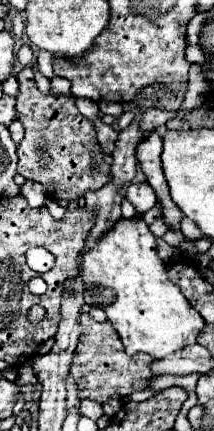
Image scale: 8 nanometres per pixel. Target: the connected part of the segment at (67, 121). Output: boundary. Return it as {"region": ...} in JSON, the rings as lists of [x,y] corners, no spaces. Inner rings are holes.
{"region":[[[31,66],[23,68],[17,74],[19,80],[19,94],[17,94],[17,120],[25,126],[25,138],[21,140],[17,148],[19,164],[17,174],[21,174],[27,180],[35,180],[43,184],[45,192],[55,200],[79,200],[85,196],[85,192],[99,190],[103,184],[109,182],[109,164],[103,162],[101,168],[101,146],[95,136],[93,124],[79,114],[73,100],[69,96],[47,96],[41,94],[35,84],[35,72]],[[43,138],[47,154],[51,156],[47,166],[41,166],[39,152],[35,150],[35,140]],[[91,164],[97,164],[97,168],[91,168]]]}

